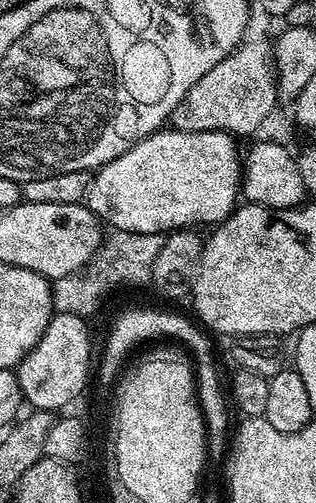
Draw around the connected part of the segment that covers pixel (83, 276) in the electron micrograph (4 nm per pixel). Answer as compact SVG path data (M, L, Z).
M111 231L103 239L97 254L86 265L72 274L64 274L64 278L53 281L55 313L63 312L90 318L93 312L101 310L102 303L113 292L118 292L121 288L138 288L141 284L149 285L152 266L156 262L156 254L160 254L162 241L163 237L157 232L140 234Z

